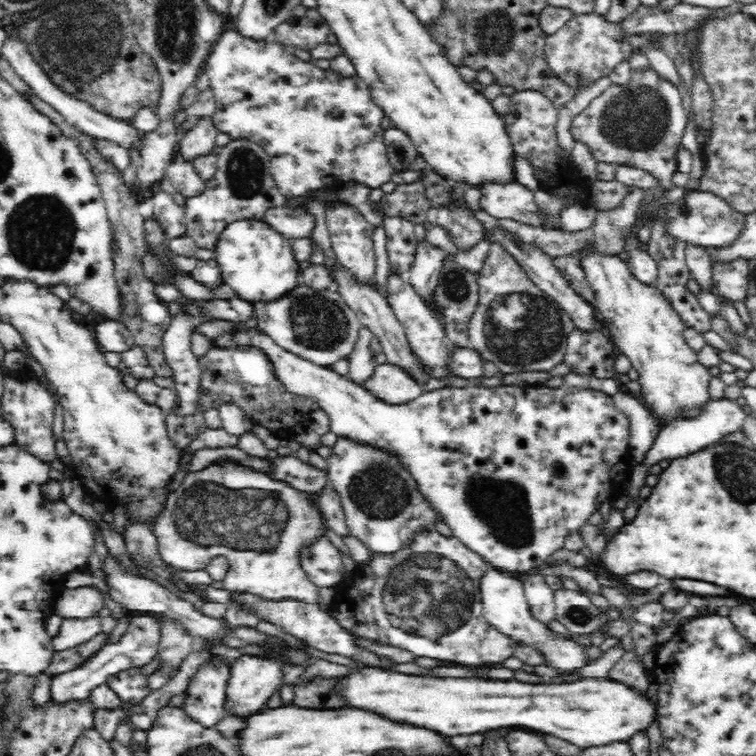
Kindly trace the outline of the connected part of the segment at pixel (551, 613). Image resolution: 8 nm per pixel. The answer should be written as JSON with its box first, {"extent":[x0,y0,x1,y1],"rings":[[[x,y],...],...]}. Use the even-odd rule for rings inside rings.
{"extent":[522,574,556,627],"rings":[[[526,574],[522,581],[530,616],[546,627],[556,622],[555,591],[545,583],[544,575]]]}

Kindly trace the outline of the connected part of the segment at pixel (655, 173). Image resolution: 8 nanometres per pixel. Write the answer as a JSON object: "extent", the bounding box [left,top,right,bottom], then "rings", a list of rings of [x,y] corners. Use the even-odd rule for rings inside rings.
{"extent":[569,69,686,190],"rings":[[[652,69],[633,71],[626,86],[612,85],[569,122],[575,144],[585,146],[597,161],[626,163],[647,170],[655,180],[655,190],[672,190],[672,175],[677,172],[677,146],[686,126],[682,91],[660,78]]]}

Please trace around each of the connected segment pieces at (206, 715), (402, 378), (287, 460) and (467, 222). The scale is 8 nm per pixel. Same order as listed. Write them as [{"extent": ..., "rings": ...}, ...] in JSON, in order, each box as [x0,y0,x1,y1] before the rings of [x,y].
[{"extent":[186,664,229,726],"rings":[[[204,664],[187,690],[186,713],[205,726],[217,726],[226,714],[229,665]]]},{"extent":[362,362,423,405],"rings":[[[390,362],[374,366],[362,386],[375,398],[392,405],[414,400],[423,394],[420,381],[410,369]]]},{"extent":[265,454,329,493],"rings":[[[280,454],[276,458],[266,456],[265,475],[285,482],[292,489],[305,493],[320,493],[329,484],[325,469],[304,464],[298,457]]]},{"extent":[427,180,483,250],"rings":[[[452,180],[441,203],[434,203],[427,212],[427,225],[440,225],[461,249],[467,250],[483,236],[483,224],[466,202],[468,181]]]}]

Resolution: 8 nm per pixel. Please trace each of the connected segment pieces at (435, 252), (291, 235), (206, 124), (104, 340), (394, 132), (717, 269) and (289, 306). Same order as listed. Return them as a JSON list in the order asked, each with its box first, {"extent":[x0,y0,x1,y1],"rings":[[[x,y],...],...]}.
[{"extent":[406,239,449,300],"rings":[[[423,239],[418,242],[416,257],[413,266],[406,273],[406,279],[424,300],[430,298],[447,256],[449,254],[446,250],[434,246],[428,240]]]},{"extent":[260,205,313,240],"rings":[[[270,205],[262,209],[260,218],[290,240],[305,238],[313,227],[312,217],[301,208],[288,210],[282,205]]]},{"extent":[178,115,220,160],"rings":[[[213,115],[200,116],[196,125],[180,138],[178,153],[193,160],[196,155],[213,152],[217,149],[215,144],[219,133],[220,129],[214,123]]]},{"extent":[95,319,135,354],"rings":[[[107,319],[100,322],[95,328],[95,335],[104,352],[119,354],[135,345],[134,335],[118,320]]]},{"extent":[384,127,420,173],"rings":[[[393,127],[384,132],[389,163],[396,173],[410,169],[412,162],[420,156],[412,139],[399,128]]]},{"extent":[712,258,749,300],"rings":[[[732,258],[712,261],[712,281],[726,299],[743,300],[746,296],[749,278],[748,260]]]},{"extent":[249,282,363,367],"rings":[[[298,282],[290,291],[263,301],[249,302],[258,329],[286,350],[302,355],[322,366],[331,367],[342,358],[349,358],[356,346],[363,325],[357,313],[349,308],[342,296],[333,288],[315,290]]]}]

